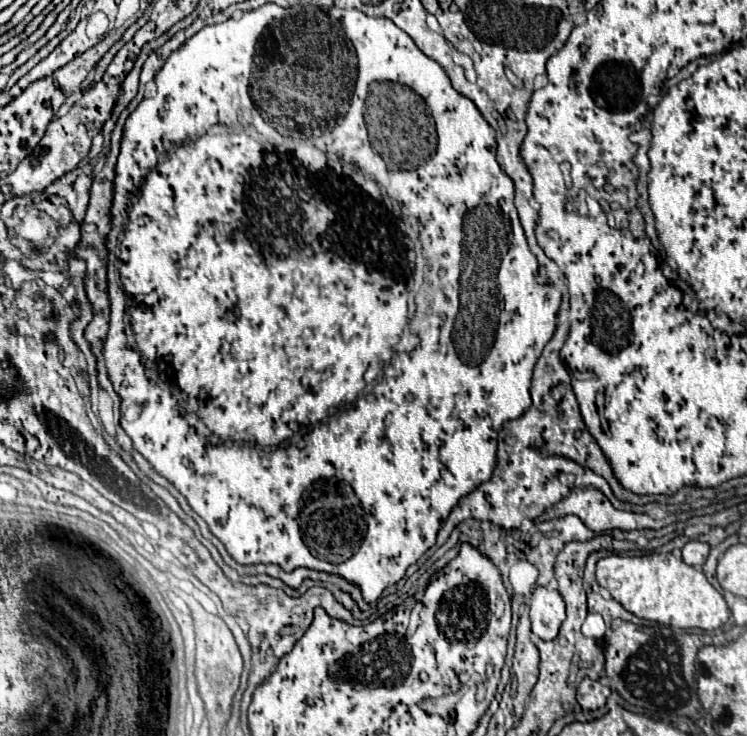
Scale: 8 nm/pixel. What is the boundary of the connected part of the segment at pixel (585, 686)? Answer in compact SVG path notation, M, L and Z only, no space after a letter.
M585 678L585 680L577 686L577 702L581 704L583 710L603 708L607 696L609 696L609 688L603 686L603 684L597 682L597 680Z

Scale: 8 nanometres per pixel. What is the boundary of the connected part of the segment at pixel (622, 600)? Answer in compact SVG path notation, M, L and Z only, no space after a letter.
M643 554L643 556L607 556L597 562L597 582L625 610L637 618L659 622L673 628L717 630L729 622L725 598L707 582L703 572L687 566L675 554Z

